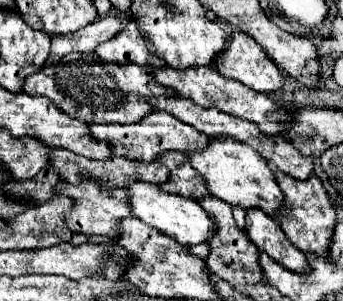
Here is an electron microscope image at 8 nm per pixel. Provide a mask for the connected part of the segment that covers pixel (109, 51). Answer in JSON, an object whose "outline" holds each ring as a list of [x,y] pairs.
{"outline":[[[130,21],[130,25],[126,25],[126,29],[118,33],[118,37],[114,37],[114,41],[106,41],[106,45],[98,45],[96,55],[100,57],[100,61],[106,61],[106,63],[110,61],[118,65],[136,63],[136,65],[154,67],[154,69],[164,67],[164,61],[158,61],[158,57],[154,57],[148,51],[146,41],[136,27],[136,21]]]}

